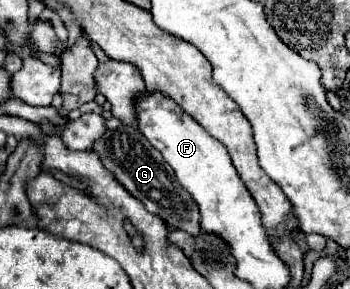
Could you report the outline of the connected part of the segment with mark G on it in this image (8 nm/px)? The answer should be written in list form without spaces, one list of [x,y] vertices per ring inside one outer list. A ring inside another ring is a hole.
[[[119,125],[115,131],[109,131],[107,133],[107,139],[105,139],[105,133],[103,133],[93,143],[91,149],[101,157],[103,167],[107,171],[111,171],[113,177],[135,199],[139,199],[149,213],[153,213],[159,219],[163,219],[169,229],[181,229],[181,231],[187,231],[189,235],[195,235],[195,237],[201,233],[201,227],[199,227],[199,207],[197,207],[197,203],[179,185],[173,169],[165,163],[165,159],[161,157],[161,153],[145,139],[145,135],[137,127]]]

